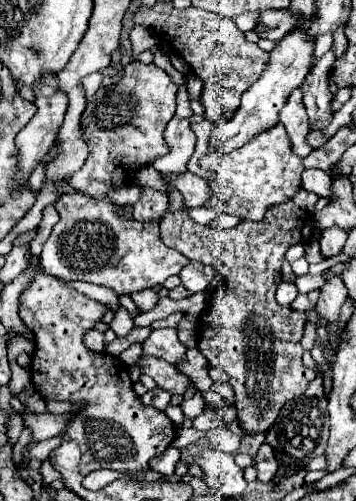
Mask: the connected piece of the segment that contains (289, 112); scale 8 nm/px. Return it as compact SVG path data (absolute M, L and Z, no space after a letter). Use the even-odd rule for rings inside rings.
M295 89L295 93L291 93L291 97L287 99L287 105L279 113L279 121L283 123L287 135L293 143L293 153L299 157L307 157L311 153L311 149L305 143L305 137L311 131L311 127L307 121L301 89Z

